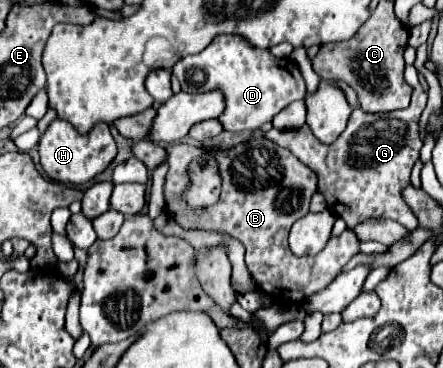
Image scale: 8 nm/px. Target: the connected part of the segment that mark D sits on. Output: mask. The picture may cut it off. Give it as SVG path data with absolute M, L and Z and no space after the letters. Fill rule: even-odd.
M221 34L203 52L185 56L173 66L173 74L179 78L183 92L223 92L225 110L219 122L229 132L257 130L291 102L303 100L307 94L305 80L289 58L275 58L269 50L257 48L235 34Z

